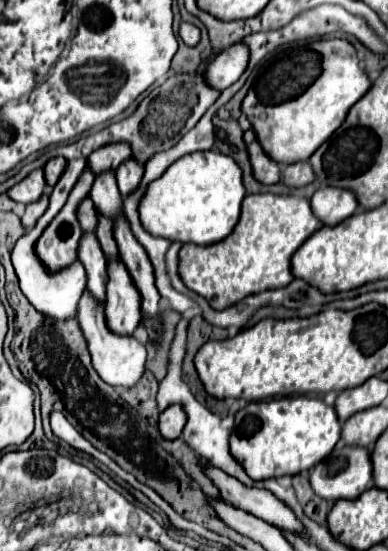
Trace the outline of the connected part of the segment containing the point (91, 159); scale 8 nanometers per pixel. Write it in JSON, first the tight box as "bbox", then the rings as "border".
{"bbox":[88,144,130,174],"border":[[[108,144],[104,148],[98,148],[96,152],[92,152],[88,156],[88,168],[92,170],[92,174],[100,174],[100,172],[108,172],[108,170],[116,170],[124,160],[128,160],[130,154],[130,146],[128,144]]]}

